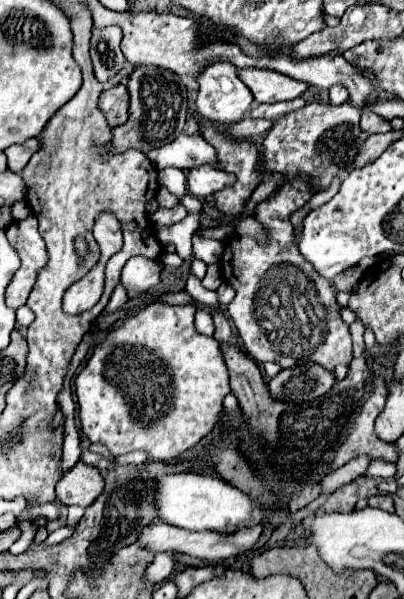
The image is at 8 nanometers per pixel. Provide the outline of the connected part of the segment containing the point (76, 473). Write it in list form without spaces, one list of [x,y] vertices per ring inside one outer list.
[[[81,461],[57,483],[57,499],[61,499],[65,505],[89,507],[89,503],[93,503],[101,491],[103,477],[95,467],[89,467]]]

